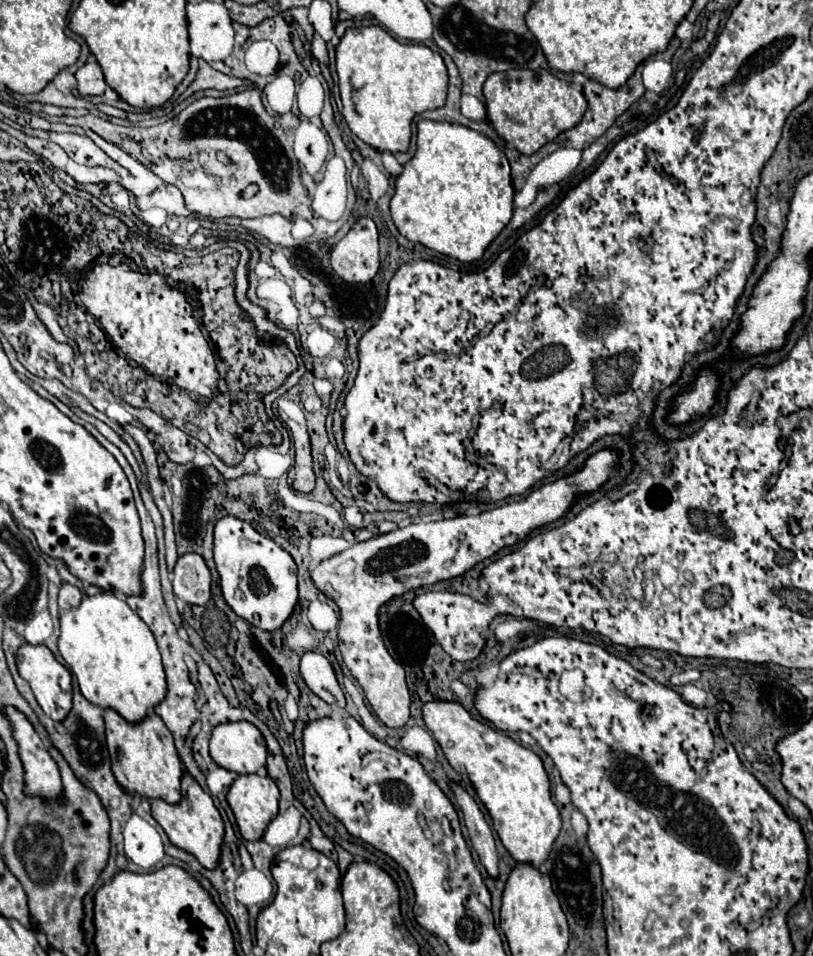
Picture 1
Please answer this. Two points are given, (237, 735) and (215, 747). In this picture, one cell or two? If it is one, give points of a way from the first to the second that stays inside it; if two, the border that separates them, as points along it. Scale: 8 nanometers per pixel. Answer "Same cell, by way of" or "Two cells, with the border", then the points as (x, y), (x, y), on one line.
Same cell, by way of (220, 747)

